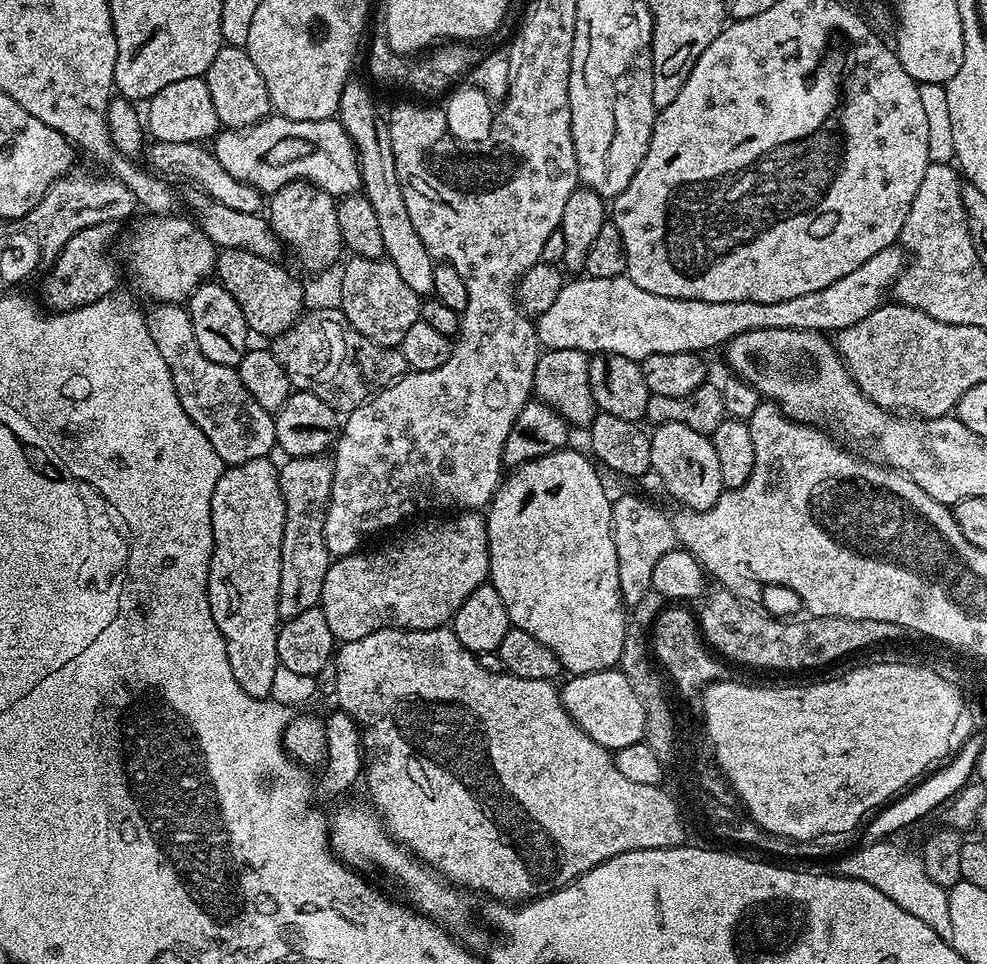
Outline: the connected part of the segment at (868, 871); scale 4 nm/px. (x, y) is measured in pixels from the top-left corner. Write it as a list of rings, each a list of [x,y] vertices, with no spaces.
[[[879,842],[872,845],[863,845],[847,854],[841,855],[835,861],[835,875],[845,876],[849,882],[870,882],[874,890],[882,890],[890,902],[902,906],[906,914],[914,914],[921,922],[926,922],[934,934],[942,939],[950,941],[950,902],[948,901],[948,889],[938,886],[926,874],[926,866],[920,861],[919,855],[902,852],[895,848],[892,842]]]

